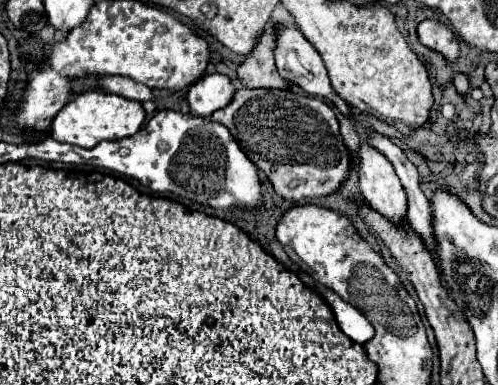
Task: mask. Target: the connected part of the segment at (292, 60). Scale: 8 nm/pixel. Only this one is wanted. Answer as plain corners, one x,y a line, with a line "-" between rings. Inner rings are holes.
274,23
274,31
276,31
276,47
274,47
274,55
276,55
276,67
280,71
280,75
284,79
288,79
290,83
302,87
304,91
312,93
312,95
320,95
326,97
330,101
334,101
334,105
346,115
350,117
350,107
334,93
334,89
330,87
328,75
326,75
326,67
322,57
318,55
318,51
312,47
312,43
300,33
300,29
296,27
286,27
284,23

